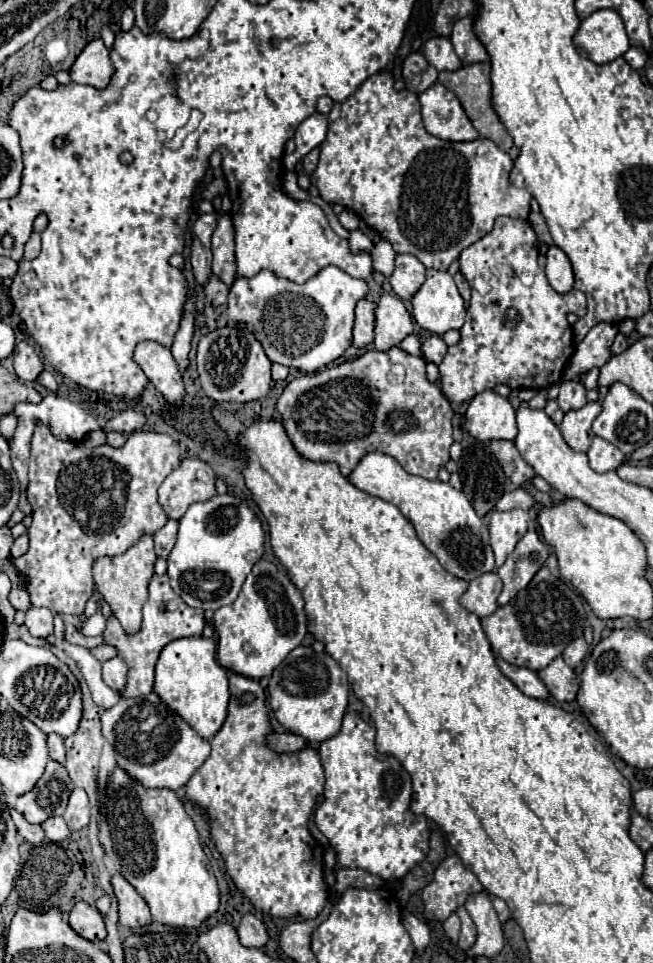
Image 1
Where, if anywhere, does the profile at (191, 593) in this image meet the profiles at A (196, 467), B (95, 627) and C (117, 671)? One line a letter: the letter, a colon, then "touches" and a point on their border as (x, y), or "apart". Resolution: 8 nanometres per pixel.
A: touches (196, 502)
B: apart
C: apart

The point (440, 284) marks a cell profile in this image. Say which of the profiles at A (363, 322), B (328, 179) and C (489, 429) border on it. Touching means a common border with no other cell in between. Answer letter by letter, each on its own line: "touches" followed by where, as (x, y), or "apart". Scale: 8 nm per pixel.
A: apart
B: touches (437, 269)
C: apart

